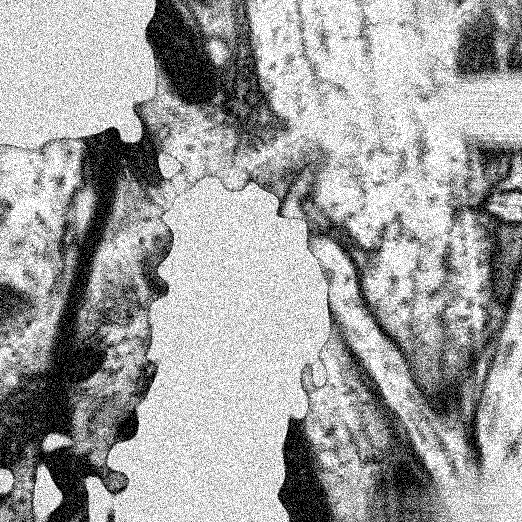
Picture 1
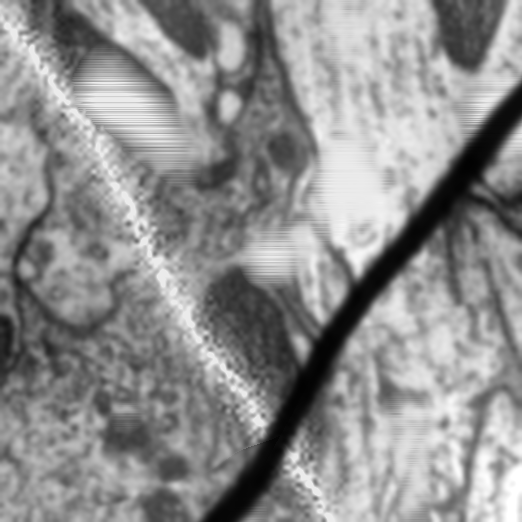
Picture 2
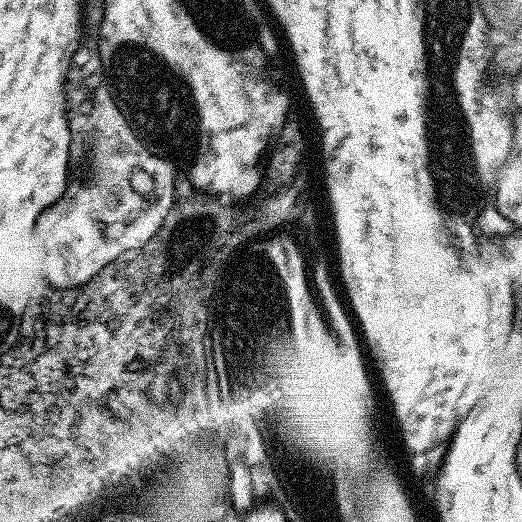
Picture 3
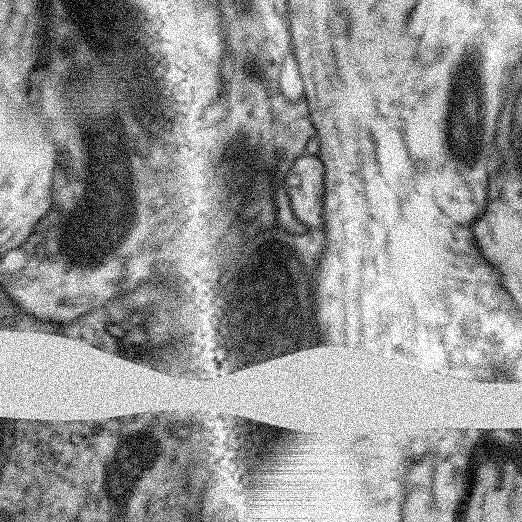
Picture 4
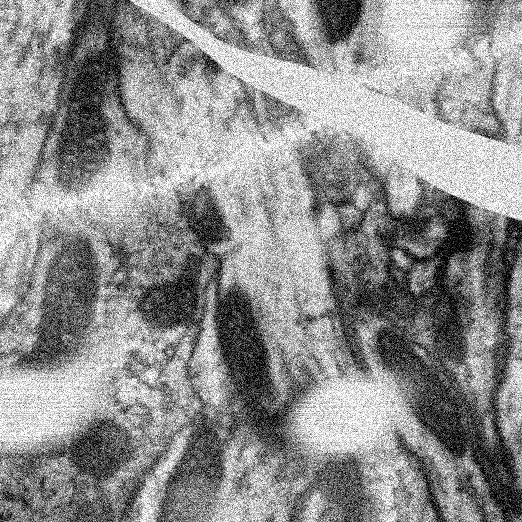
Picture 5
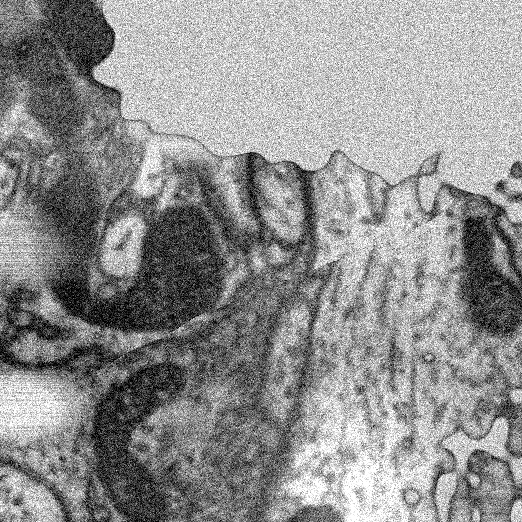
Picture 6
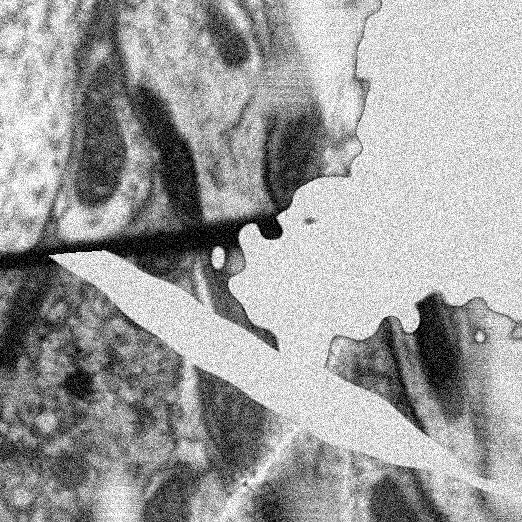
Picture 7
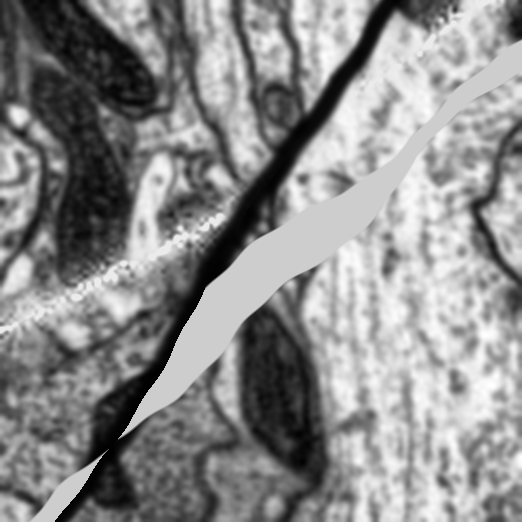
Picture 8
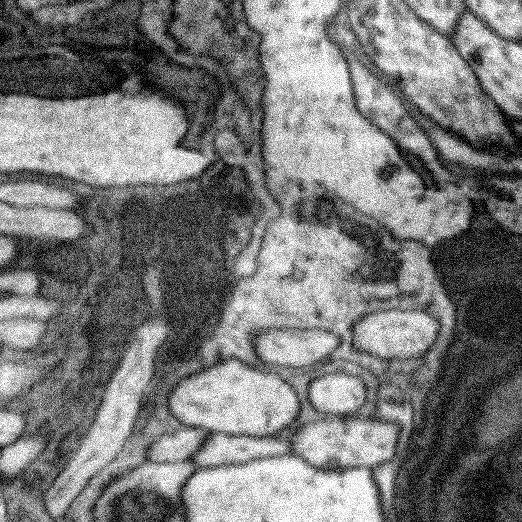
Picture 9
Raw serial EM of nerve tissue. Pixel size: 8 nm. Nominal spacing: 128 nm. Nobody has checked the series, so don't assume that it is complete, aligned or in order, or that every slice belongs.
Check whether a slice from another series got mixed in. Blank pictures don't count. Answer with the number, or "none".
9

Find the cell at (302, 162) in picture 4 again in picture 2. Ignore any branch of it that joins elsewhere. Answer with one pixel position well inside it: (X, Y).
(321, 280)

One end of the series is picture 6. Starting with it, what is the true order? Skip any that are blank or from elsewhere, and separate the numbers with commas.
6, 8, 4, 2, 3, 1, 7, 5

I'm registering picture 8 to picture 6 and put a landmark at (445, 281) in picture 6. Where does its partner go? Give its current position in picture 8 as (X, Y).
(437, 278)

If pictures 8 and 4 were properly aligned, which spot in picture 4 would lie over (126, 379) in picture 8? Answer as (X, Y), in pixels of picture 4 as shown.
(120, 445)

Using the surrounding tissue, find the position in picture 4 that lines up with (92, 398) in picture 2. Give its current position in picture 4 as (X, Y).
(96, 435)

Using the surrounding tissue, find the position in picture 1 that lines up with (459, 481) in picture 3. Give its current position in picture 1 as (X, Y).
(490, 453)

